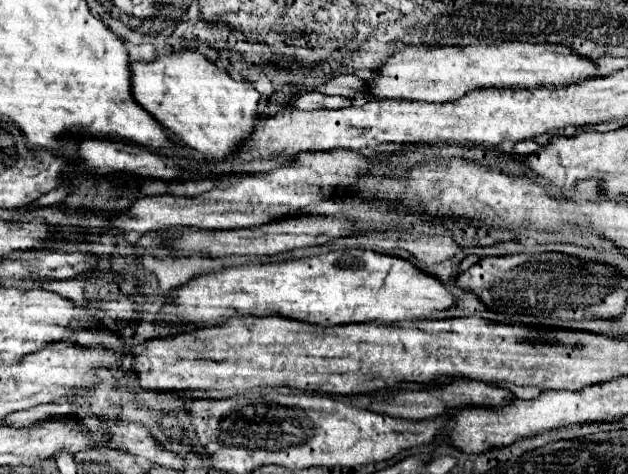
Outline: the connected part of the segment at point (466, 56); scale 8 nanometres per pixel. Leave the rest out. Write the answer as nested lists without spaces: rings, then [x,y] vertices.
[[[508,41],[502,45],[415,46],[396,51],[372,79],[370,91],[378,99],[446,103],[458,101],[464,93],[474,89],[564,89],[596,77],[598,65],[592,59],[578,55],[574,49],[568,49],[568,45]]]

